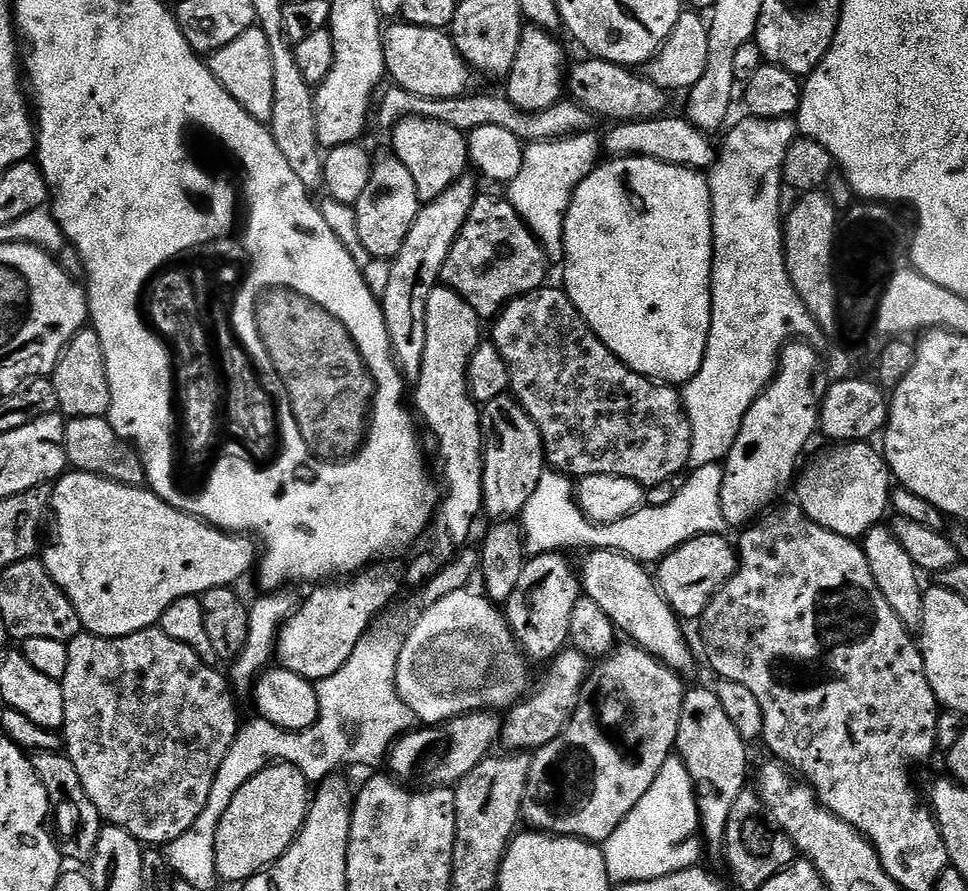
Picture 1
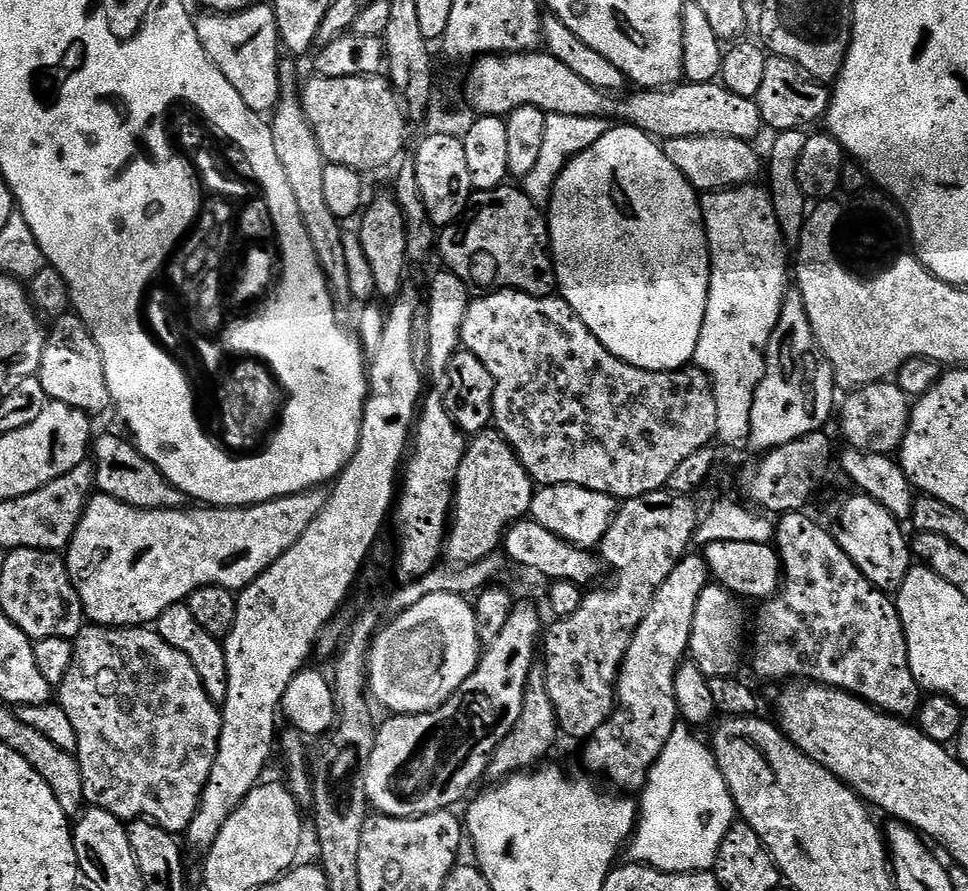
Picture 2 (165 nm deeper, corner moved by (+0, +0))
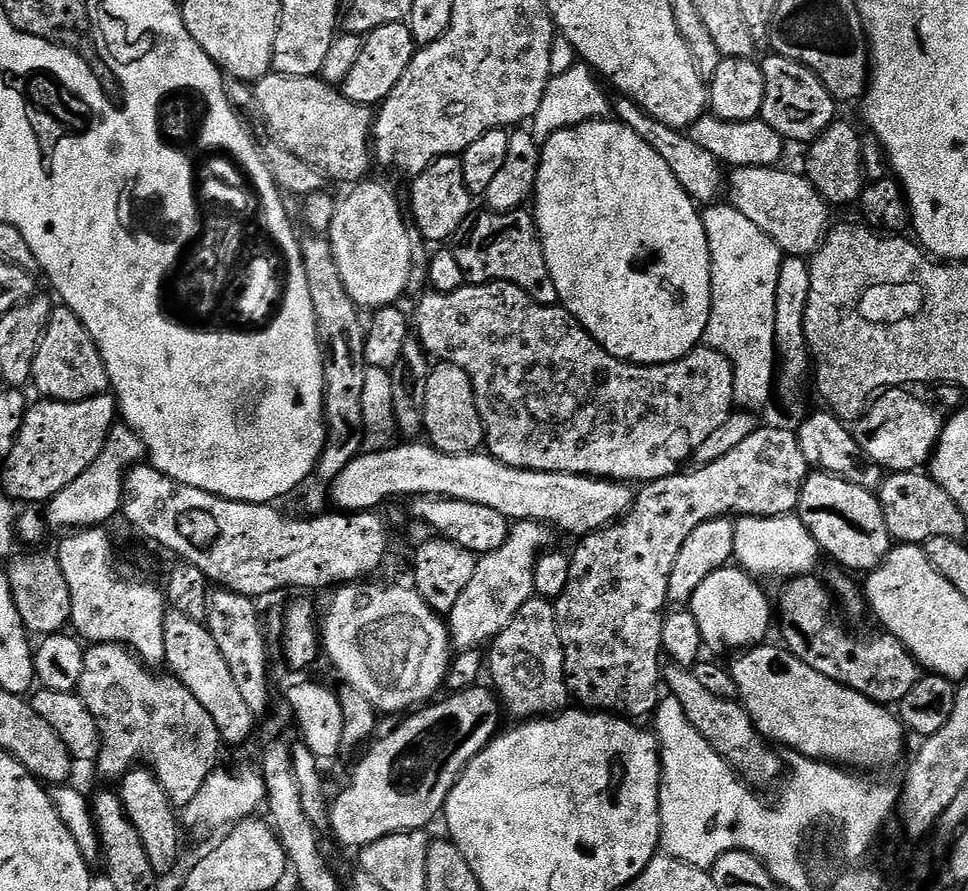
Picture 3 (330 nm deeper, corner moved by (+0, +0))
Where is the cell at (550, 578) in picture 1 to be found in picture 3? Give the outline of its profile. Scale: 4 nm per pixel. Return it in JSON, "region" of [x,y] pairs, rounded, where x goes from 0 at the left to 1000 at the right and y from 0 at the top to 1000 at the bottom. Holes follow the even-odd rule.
{"region":[[[493,770],[480,777],[460,780],[456,790],[446,788],[418,802],[418,808],[406,822],[399,823],[373,851],[372,859],[364,866],[360,886],[341,902],[341,934],[347,937],[353,951],[371,954],[408,934],[433,934],[441,930],[441,925],[458,912],[465,887],[469,887],[473,873],[479,868],[479,861],[509,831],[518,816],[518,787],[511,776],[501,772]]]}

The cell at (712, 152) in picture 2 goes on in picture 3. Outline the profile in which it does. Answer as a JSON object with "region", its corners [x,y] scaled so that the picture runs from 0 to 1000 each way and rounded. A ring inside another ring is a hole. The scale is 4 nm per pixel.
{"region":[[[810,186],[758,189],[754,193],[754,215],[755,211],[756,232],[771,240],[771,245],[775,245],[783,258],[790,260],[807,283],[815,287],[838,288],[855,264],[857,231],[848,222],[845,213],[841,213],[834,196],[813,193]]]}

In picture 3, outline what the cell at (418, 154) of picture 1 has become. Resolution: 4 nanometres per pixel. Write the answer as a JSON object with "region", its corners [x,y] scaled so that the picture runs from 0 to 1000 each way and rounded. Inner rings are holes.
{"region":[[[458,175],[452,177],[440,191],[436,191],[436,195],[432,195],[425,203],[426,207],[426,245],[424,240],[425,250],[428,253],[429,259],[433,260],[439,270],[442,269],[459,269],[459,272],[466,270],[467,266],[471,264],[473,254],[477,254],[477,249],[482,242],[489,241],[490,221],[483,214],[481,209],[481,200],[477,196],[477,182],[474,175]]]}

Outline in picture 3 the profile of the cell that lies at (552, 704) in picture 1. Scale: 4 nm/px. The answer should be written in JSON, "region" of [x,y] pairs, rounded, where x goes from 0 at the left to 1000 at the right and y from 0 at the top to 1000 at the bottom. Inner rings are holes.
{"region":[[[782,479],[775,492],[771,492],[754,510],[749,510],[742,514],[742,519],[724,521],[716,524],[716,530],[712,527],[704,529],[697,534],[689,534],[683,539],[675,539],[671,543],[666,543],[656,553],[653,570],[645,579],[642,579],[635,588],[629,588],[627,593],[620,593],[616,597],[610,598],[598,607],[599,611],[589,624],[589,653],[585,653],[585,662],[572,676],[574,685],[574,701],[576,703],[576,716],[581,716],[581,734],[583,735],[583,760],[587,771],[588,782],[595,786],[600,796],[622,799],[625,801],[644,801],[649,806],[658,806],[677,800],[678,791],[684,785],[684,703],[688,684],[692,675],[690,663],[692,662],[692,640],[696,640],[696,631],[700,627],[700,617],[705,617],[705,608],[713,604],[713,599],[725,586],[740,584],[743,579],[760,580],[765,579],[812,579],[821,576],[826,569],[826,556],[829,545],[836,536],[837,526],[833,519],[833,510],[829,510],[826,490],[821,484],[814,480],[789,480]]]}

